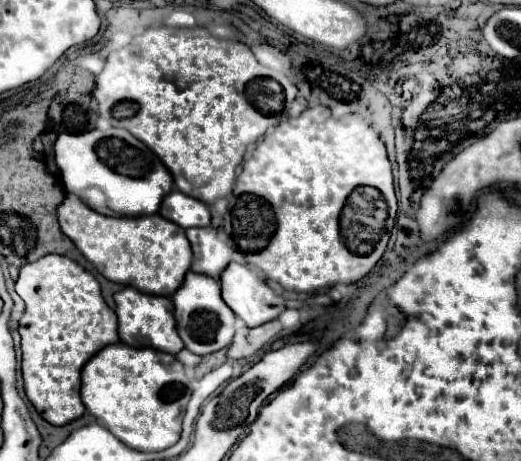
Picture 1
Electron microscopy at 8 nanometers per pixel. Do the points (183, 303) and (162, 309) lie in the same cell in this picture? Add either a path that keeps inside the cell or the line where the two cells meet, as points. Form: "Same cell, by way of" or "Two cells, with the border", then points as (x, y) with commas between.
Two cells, with the border (171, 298), (174, 304), (174, 317), (176, 322), (176, 329), (178, 335), (180, 336), (180, 339), (182, 339), (182, 341), (184, 342), (185, 348)

